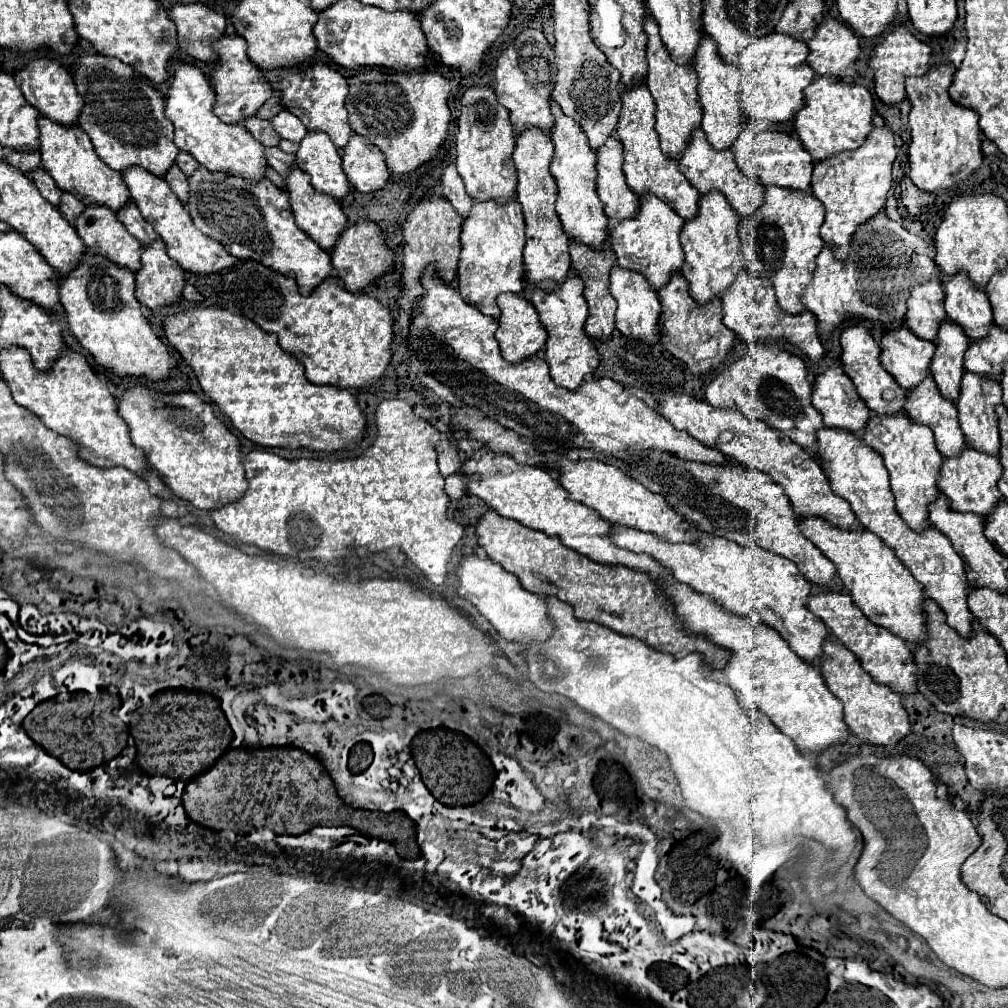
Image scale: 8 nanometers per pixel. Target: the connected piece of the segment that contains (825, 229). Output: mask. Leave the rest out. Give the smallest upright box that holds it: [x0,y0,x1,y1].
[811,121,897,259]

